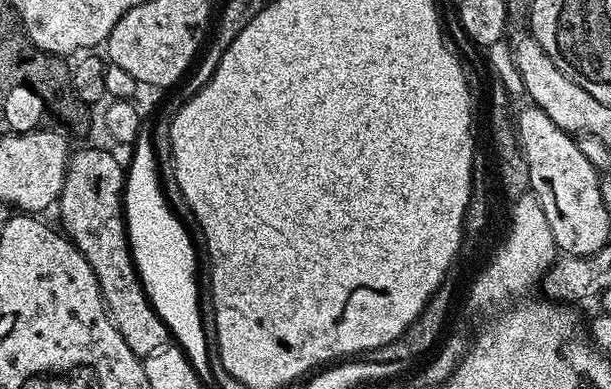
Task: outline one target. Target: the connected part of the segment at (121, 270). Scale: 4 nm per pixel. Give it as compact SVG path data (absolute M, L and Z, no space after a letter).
M82 148L73 153L66 170L66 181L58 195L56 209L62 219L60 228L78 247L92 266L102 291L110 321L120 330L128 350L145 358L167 347L168 329L158 311L146 298L146 290L134 266L124 219L124 168L110 152L102 148Z

